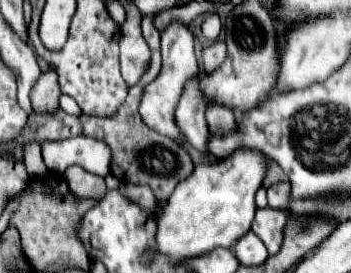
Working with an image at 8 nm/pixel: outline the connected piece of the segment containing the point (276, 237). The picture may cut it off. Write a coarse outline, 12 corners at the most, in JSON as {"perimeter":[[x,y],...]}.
{"perimeter":[[291,204],[255,212],[251,230],[271,256],[281,250]]}

